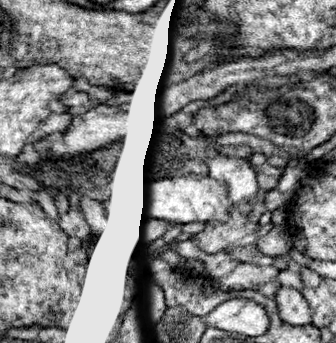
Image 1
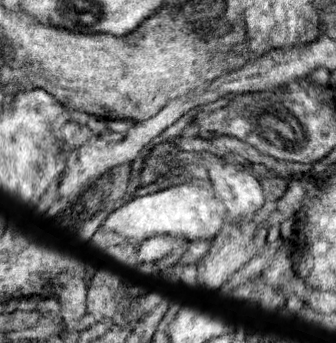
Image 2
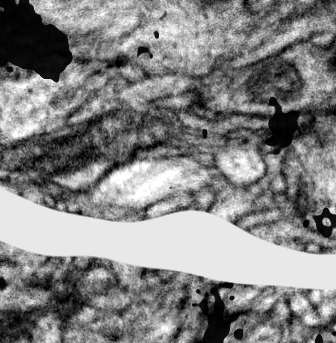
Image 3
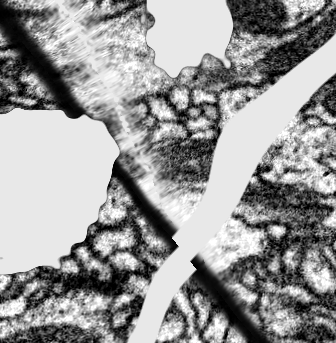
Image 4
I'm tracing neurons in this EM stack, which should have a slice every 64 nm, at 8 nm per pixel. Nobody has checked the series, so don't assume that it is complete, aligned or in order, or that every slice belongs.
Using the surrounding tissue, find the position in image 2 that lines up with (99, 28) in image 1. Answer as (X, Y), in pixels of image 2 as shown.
(85, 51)

